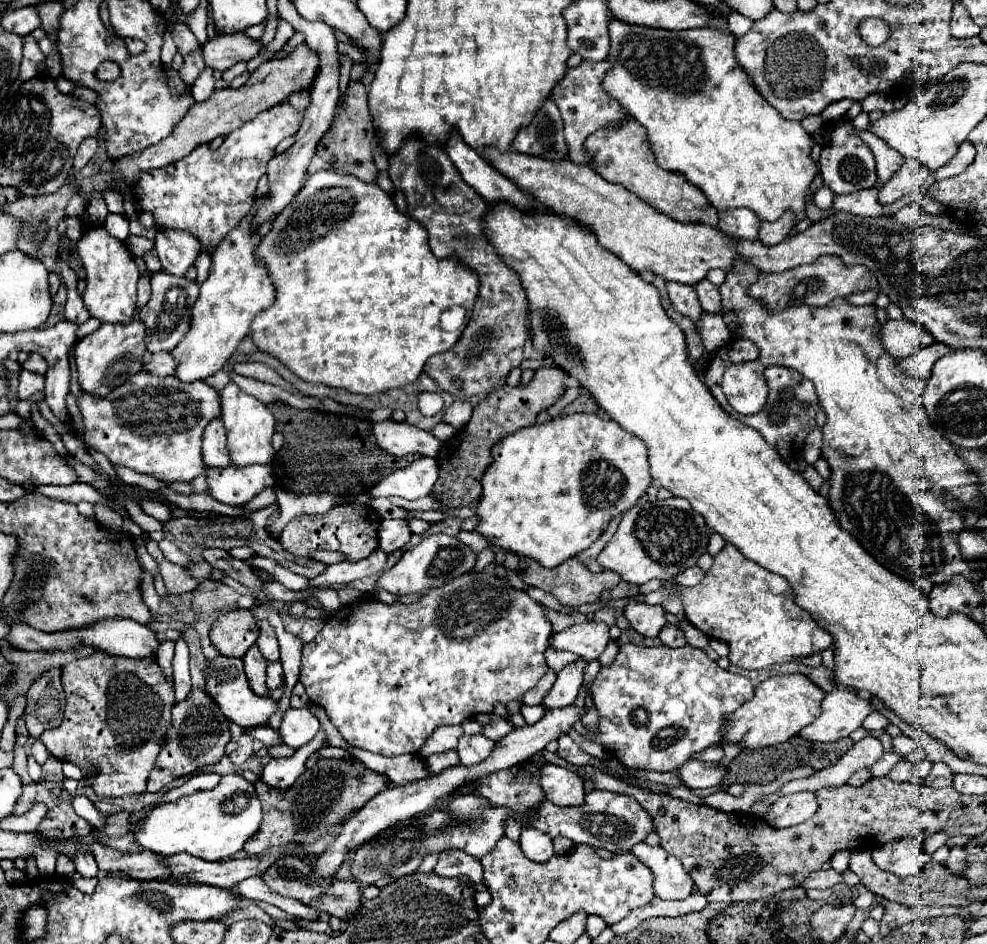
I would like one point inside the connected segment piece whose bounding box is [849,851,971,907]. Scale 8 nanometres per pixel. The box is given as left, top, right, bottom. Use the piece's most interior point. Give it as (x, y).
(937, 885)

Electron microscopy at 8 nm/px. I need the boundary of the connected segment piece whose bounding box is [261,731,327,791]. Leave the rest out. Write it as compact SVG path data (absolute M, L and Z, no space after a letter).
M319 731L315 735L315 739L309 743L309 745L303 745L301 749L297 749L291 757L285 757L285 759L271 759L265 769L263 769L263 775L261 779L271 785L271 787L277 787L277 789L289 789L295 779L305 771L305 761L309 755L313 755L315 751L319 751L321 747L325 747L327 741L325 741L325 733Z

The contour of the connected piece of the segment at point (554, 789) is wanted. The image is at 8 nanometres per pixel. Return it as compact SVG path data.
M545 765L541 769L541 789L545 797L557 805L581 805L583 803L583 781L559 765Z

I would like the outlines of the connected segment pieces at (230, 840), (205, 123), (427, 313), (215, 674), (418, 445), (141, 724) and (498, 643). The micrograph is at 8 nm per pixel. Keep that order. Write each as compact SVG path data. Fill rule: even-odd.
M223 775L219 785L209 791L197 791L175 803L155 807L149 817L143 819L143 829L137 831L135 837L153 853L189 853L205 861L223 861L243 849L243 845L259 831L261 819L263 809L257 793L241 787L239 775Z
M305 43L295 47L281 61L261 63L253 71L253 75L249 77L249 81L243 87L239 87L239 89L231 89L231 87L215 89L213 95L207 101L199 101L187 111L187 115L173 127L169 137L165 137L161 143L155 143L153 147L137 151L137 155L121 157L119 163L115 165L115 169L119 171L119 175L129 185L133 185L139 179L141 171L155 169L155 167L165 167L169 163L175 163L175 161L183 159L185 155L189 155L197 145L209 143L209 141L213 141L219 135L229 135L237 127L243 127L243 123L249 123L261 111L285 101L289 93L293 93L297 89L311 87L315 71L317 71L317 65L319 65L319 59L317 59L315 51L311 51Z
M317 171L315 175L311 175L307 179L307 183L303 185L303 189L297 193L291 209L287 205L277 215L269 233L263 237L261 247L257 249L257 255L261 255L261 259L265 259L265 263L267 263L267 269L271 273L271 281L273 281L275 291L277 291L277 299L269 309L261 311L253 319L253 323L251 323L253 343L261 351L275 355L281 363L285 363L303 381L323 383L323 385L329 385L329 387L343 387L343 389L353 391L353 393L375 395L375 393L381 393L381 391L407 387L413 381L417 381L427 359L437 355L437 353L449 351L449 347L453 347L453 343L457 343L457 339L461 335L461 329L449 333L449 331L443 331L439 327L441 313L449 307L461 305L461 307L467 309L467 317L469 317L473 313L473 303L477 301L477 275L473 275L473 271L469 271L469 267L461 267L457 263L457 259L437 259L429 251L425 227L421 227L421 223L415 223L415 219L411 219L409 215L401 213L395 207L391 195L385 193L381 187L377 187L373 183L369 185L369 183L357 179L355 175L341 175L341 173L335 173L335 171Z
M219 655L215 661L211 661L205 671L205 689L215 699L215 703L221 707L221 711L227 715L227 719L237 723L243 729L263 727L279 711L279 701L271 699L269 695L255 695L251 691L245 671L243 671L243 661L237 657Z
M385 419L379 423L373 423L373 435L381 449L397 457L403 457L407 453L437 457L441 447L441 441L433 433L421 431L415 425L409 425L405 421L397 423L393 419Z
M95 651L89 657L81 657L65 665L63 685L67 699L65 717L59 727L41 733L41 741L45 743L47 751L61 761L79 765L97 795L123 797L129 793L147 791L147 777L155 767L165 731L171 723L171 707L175 705L173 681L165 677L157 659L129 659L107 655L105 651Z
M469 571L467 575L453 579L453 583L445 583L445 587L433 587L433 591L425 591L425 595L421 595L415 603L409 603L409 605L403 605L403 603L387 605L377 599L371 599L371 601L355 601L347 607L341 607L337 613L327 617L325 627L319 631L319 635L303 647L299 681L305 685L309 699L325 709L331 723L343 735L347 745L359 747L371 753L379 753L383 757L417 753L425 745L425 739L429 739L429 735L441 725L459 725L461 721L473 719L479 713L493 715L497 703L501 705L507 705L511 701L521 703L523 693L533 689L549 669L545 661L545 651L549 647L551 635L553 635L551 621L547 619L545 607L541 603L533 601L525 591L511 587L507 581L493 577L489 571Z

